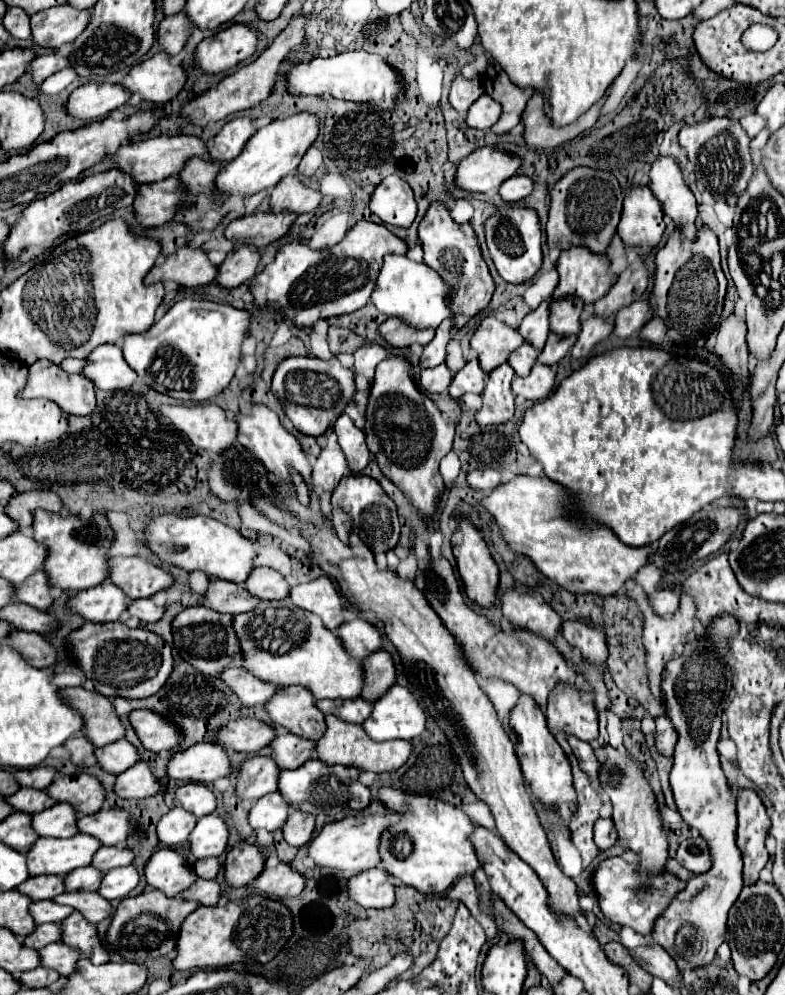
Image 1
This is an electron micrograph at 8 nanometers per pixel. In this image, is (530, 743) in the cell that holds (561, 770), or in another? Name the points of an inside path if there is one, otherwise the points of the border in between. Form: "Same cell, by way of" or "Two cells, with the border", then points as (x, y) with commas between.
Same cell, by way of (546, 762), (532, 762)

